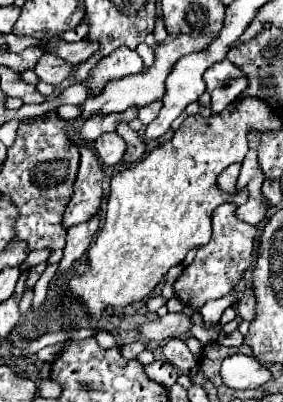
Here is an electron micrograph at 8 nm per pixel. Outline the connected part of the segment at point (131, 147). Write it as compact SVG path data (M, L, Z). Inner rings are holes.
M118 123L116 131L118 131L118 135L120 135L120 137L126 141L126 145L128 145L128 149L126 149L126 153L124 153L124 161L126 161L126 163L136 163L136 161L140 161L140 159L144 157L144 153L146 153L146 145L144 145L142 137L140 137L136 131L132 131L132 129L128 127L128 123Z

